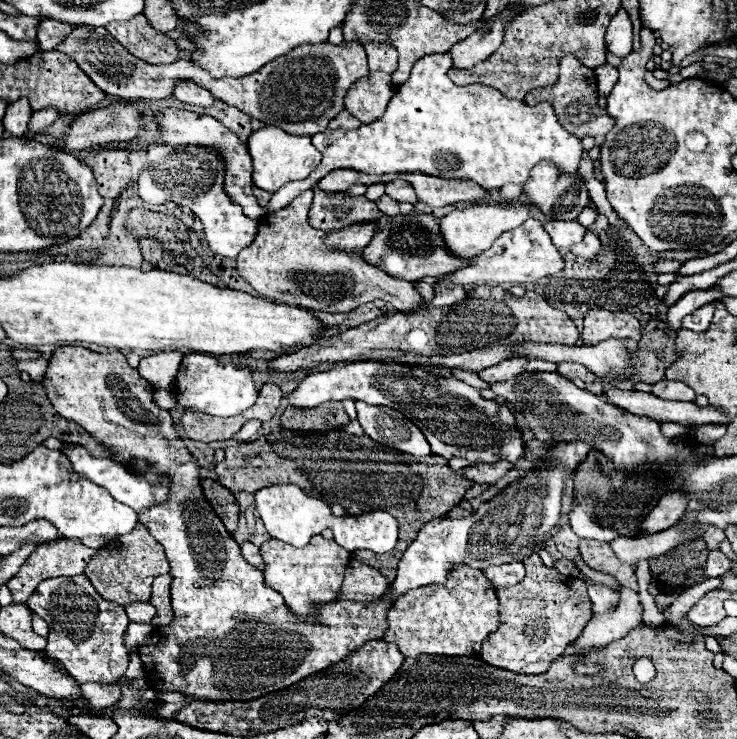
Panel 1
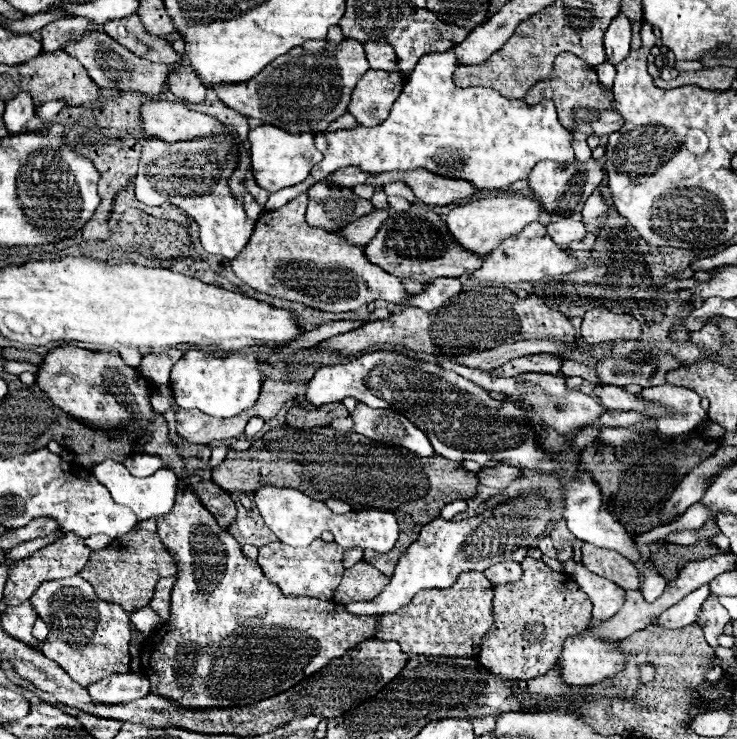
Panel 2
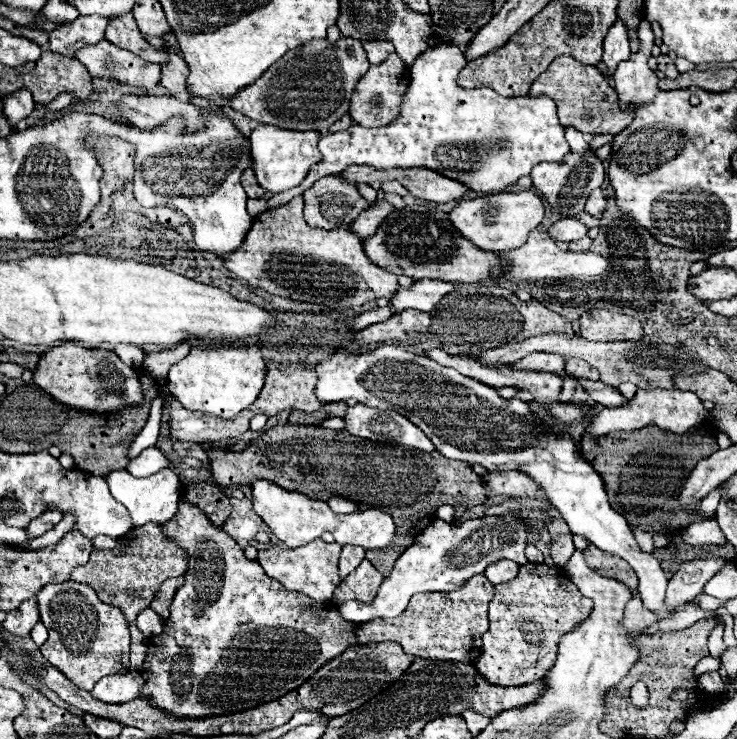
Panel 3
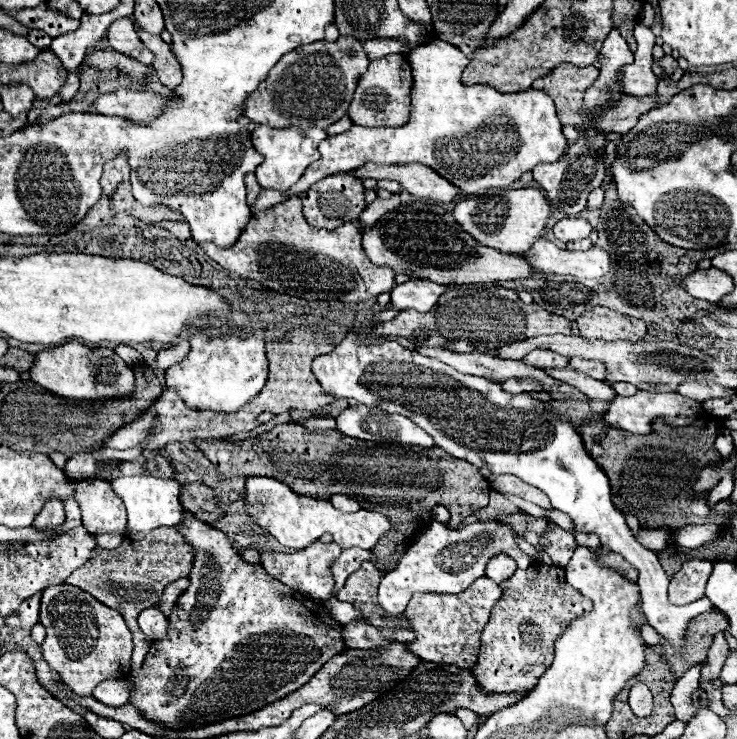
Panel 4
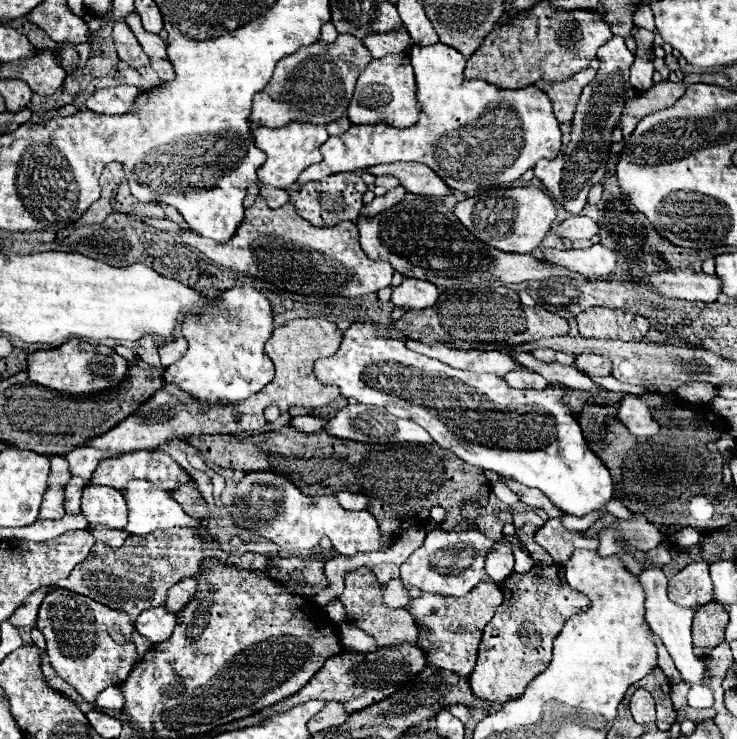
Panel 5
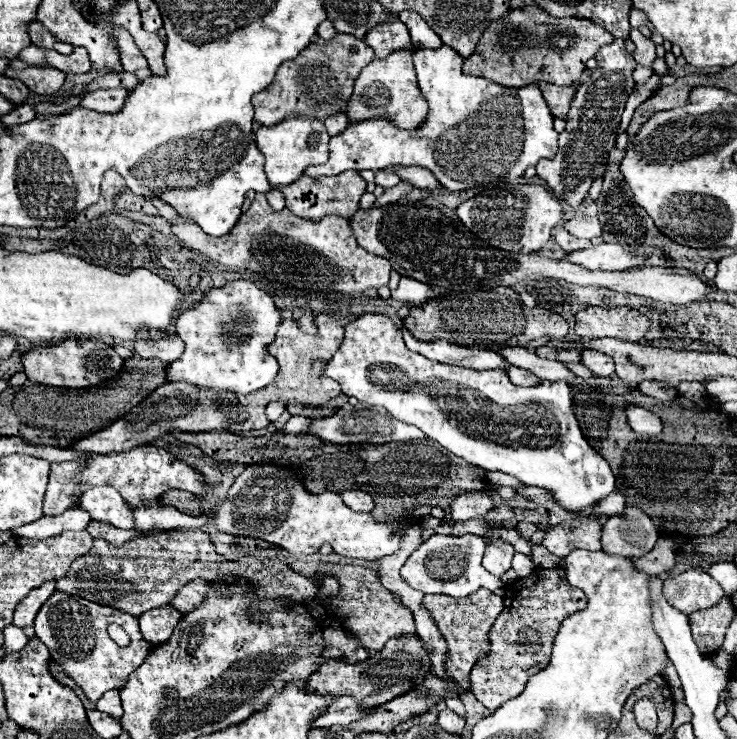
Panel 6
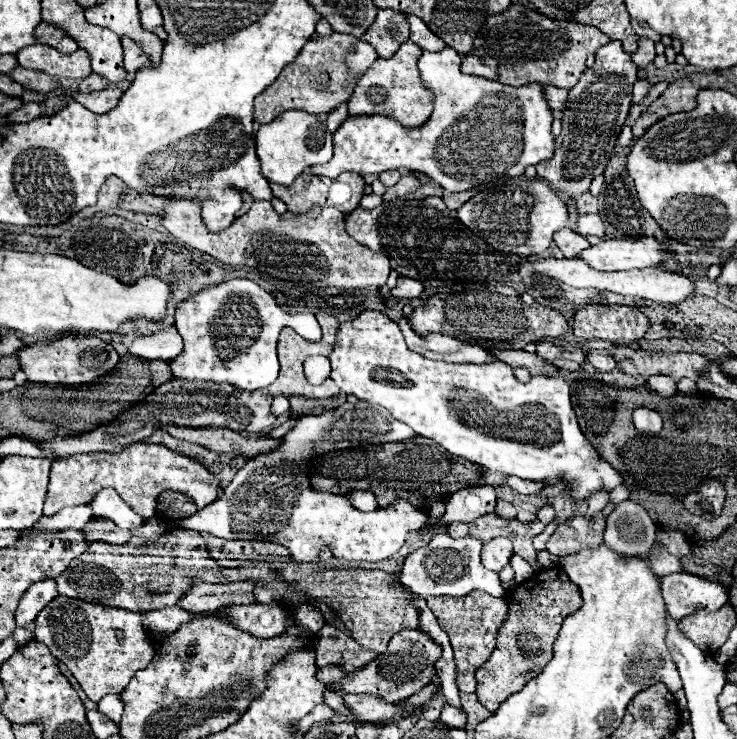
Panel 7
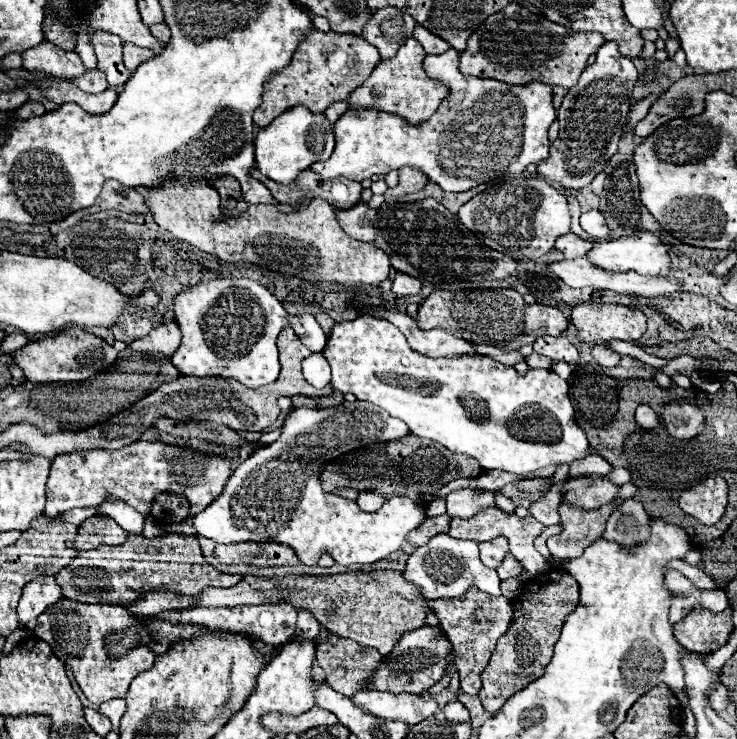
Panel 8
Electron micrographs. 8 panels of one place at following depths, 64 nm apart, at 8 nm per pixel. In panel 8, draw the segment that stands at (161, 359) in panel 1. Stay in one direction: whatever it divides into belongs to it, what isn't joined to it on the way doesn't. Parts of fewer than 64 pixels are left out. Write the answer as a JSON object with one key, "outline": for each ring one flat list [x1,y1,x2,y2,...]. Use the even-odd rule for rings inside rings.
{"outline":[[174,322,162,324,156,330,152,330,148,336,134,340,130,344,132,352,142,352,142,354,162,354,162,356,172,356,180,348,180,328]]}

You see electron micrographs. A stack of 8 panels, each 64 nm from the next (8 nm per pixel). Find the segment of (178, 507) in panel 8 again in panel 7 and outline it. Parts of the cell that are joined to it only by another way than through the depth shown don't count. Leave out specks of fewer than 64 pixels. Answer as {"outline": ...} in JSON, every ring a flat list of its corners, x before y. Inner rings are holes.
{"outline":[[166,490,158,496,158,504,156,504,156,514,158,516,172,516,172,518,186,518,196,514,198,508,194,504,194,500,182,492,172,492]]}

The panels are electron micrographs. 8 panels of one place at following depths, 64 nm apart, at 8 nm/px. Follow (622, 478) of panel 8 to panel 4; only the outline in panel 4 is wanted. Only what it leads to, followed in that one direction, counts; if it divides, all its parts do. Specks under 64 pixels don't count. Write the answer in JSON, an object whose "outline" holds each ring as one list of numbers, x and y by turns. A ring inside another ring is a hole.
{"outline":[[350,332,328,356,320,356,312,362,312,370,326,394,332,394,334,398,354,398,356,402,362,402,366,406,378,406,390,414,402,414,410,418,414,424,418,424,422,430,426,430,438,448,442,448,446,454,466,460,478,468,488,468,492,474,514,474,520,476,524,482,540,488,544,494,548,494,552,506,556,510,562,510,570,516,576,532,596,534,600,538,600,544,606,546,610,552,622,554,638,572,638,588,640,588,640,606,644,614,648,616,648,624,658,630,658,634,666,636,670,644,680,646,682,636,686,634,688,620,702,614,716,610,716,606,704,596,688,606,672,606,668,602,668,576,664,568,658,562,658,556,652,550,646,550,638,540,632,536,626,518,614,508,610,500,610,484,606,474,602,474,602,468,586,454,582,448,580,434,572,428,568,420,562,416,546,416,548,402,540,402,530,398,526,392,522,394,506,394,500,384,490,382,486,378,460,374,454,368,434,360,426,358,422,354,416,354,398,342,392,340,380,340,370,342,362,340,362,334]]}

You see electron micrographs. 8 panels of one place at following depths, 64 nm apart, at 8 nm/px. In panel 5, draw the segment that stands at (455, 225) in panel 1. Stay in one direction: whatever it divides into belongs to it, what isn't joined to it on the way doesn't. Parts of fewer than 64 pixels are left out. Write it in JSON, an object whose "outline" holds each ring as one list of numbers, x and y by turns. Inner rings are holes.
{"outline":[[534,186,496,188,480,196,458,202,454,214,464,224,466,230,470,230,478,240,490,244,492,248,504,252,530,254,542,244,546,232,550,230,550,224,556,218,556,206,546,192]]}

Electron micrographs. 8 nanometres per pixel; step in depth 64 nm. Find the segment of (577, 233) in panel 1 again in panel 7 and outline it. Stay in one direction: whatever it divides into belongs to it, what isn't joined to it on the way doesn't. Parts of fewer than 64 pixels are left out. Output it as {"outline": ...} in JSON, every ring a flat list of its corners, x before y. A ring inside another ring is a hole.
{"outline":[[586,214,586,216,580,216,578,222,576,222,576,232,584,238,588,236,603,237,605,234,604,222,600,219,598,214]]}

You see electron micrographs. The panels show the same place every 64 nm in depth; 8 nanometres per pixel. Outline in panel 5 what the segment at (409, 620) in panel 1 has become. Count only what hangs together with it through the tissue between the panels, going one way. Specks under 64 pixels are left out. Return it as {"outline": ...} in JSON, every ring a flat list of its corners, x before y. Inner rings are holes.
{"outline":[[480,582,466,596,460,598,422,592,406,606,406,610,414,616,418,628,424,628,428,640,434,644,430,650,424,650,426,660,430,664,436,664,438,668,450,668,460,676,470,676,470,672,476,666,476,656,484,626,492,620,498,604,502,604,500,588,492,582],[340,624,340,638,342,638,346,648,358,650,358,652,374,652,374,650,378,650,378,644,376,644,374,636,366,634,364,630,360,630,354,624]]}

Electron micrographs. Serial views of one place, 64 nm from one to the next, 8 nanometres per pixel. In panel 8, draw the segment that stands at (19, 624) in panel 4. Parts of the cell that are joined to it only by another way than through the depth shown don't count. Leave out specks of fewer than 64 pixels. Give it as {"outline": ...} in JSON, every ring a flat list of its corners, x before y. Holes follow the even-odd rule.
{"outline":[[42,576,30,584,26,584,20,604,18,604,18,622,28,624,38,618,50,604,62,598,62,590,58,588,54,576]]}

